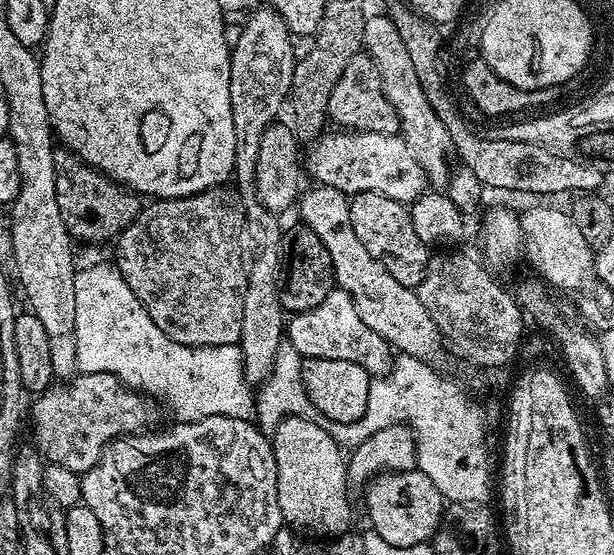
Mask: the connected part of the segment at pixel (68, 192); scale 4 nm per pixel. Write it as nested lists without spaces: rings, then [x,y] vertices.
[[[65,148],[54,151],[56,164],[56,205],[60,207],[60,220],[68,228],[71,239],[78,242],[110,242],[124,233],[128,224],[136,220],[144,202],[134,191],[119,186],[102,173],[97,166],[88,165],[78,154]]]

